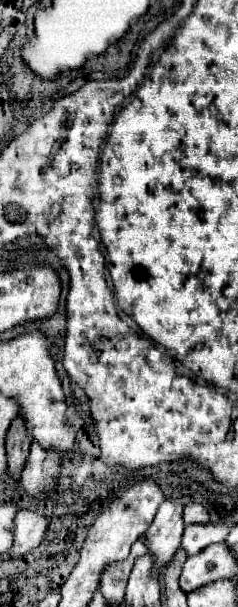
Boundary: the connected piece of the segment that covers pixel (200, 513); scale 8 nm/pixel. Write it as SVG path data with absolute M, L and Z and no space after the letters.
M190 503L184 507L184 521L186 523L210 523L210 515L202 505Z

